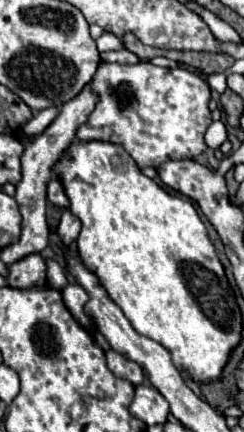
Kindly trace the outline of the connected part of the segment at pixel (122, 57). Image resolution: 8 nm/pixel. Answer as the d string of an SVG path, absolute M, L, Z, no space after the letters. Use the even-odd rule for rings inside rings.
M123 49L120 51L102 52L100 53L100 60L120 64L136 64L139 62L139 57L127 49Z

